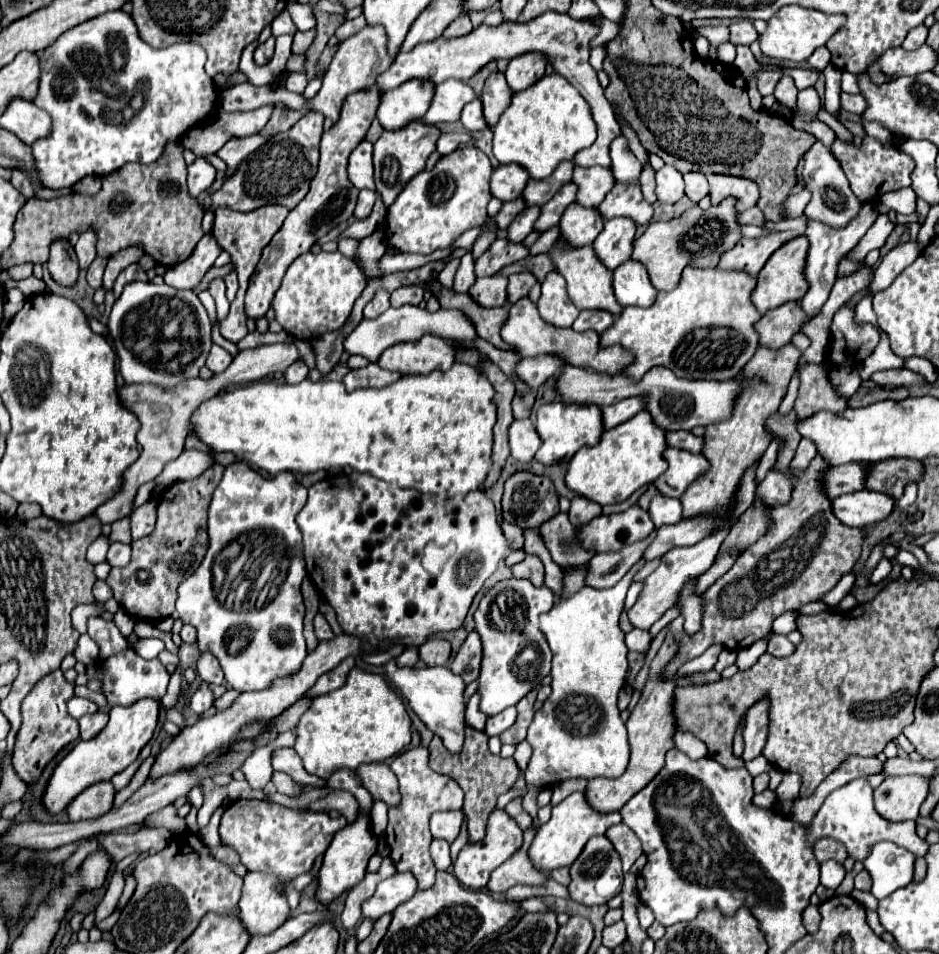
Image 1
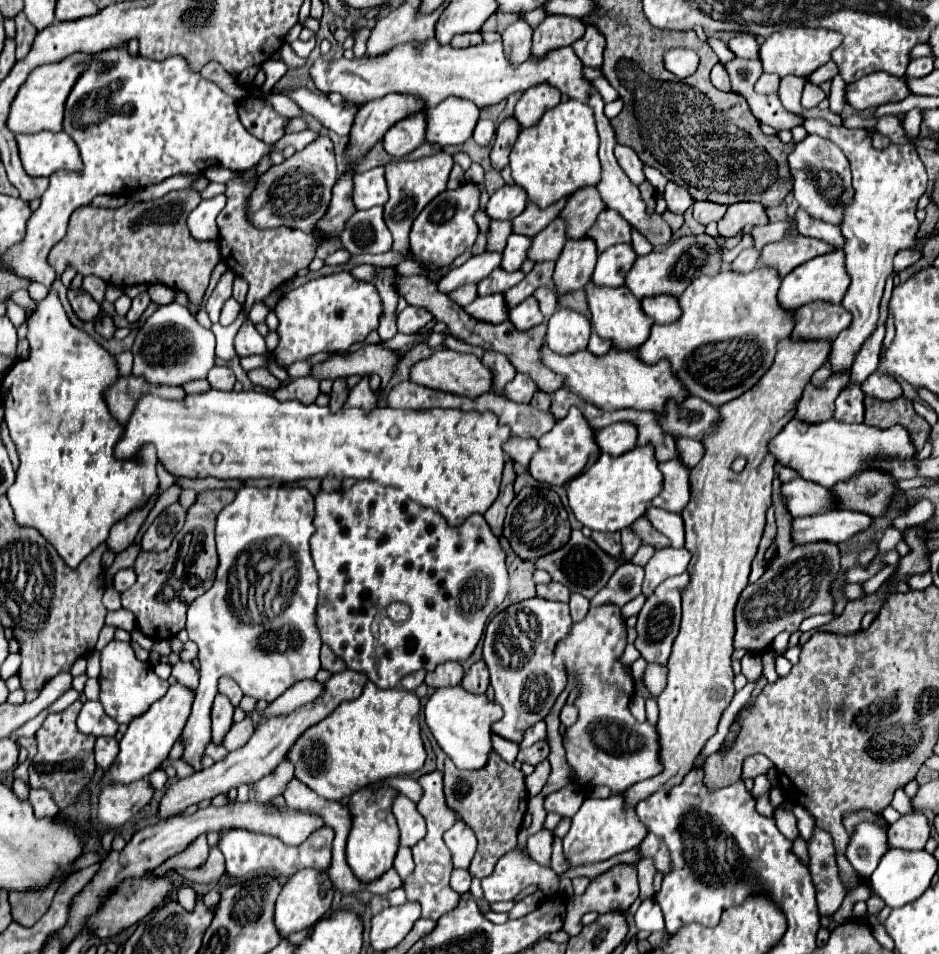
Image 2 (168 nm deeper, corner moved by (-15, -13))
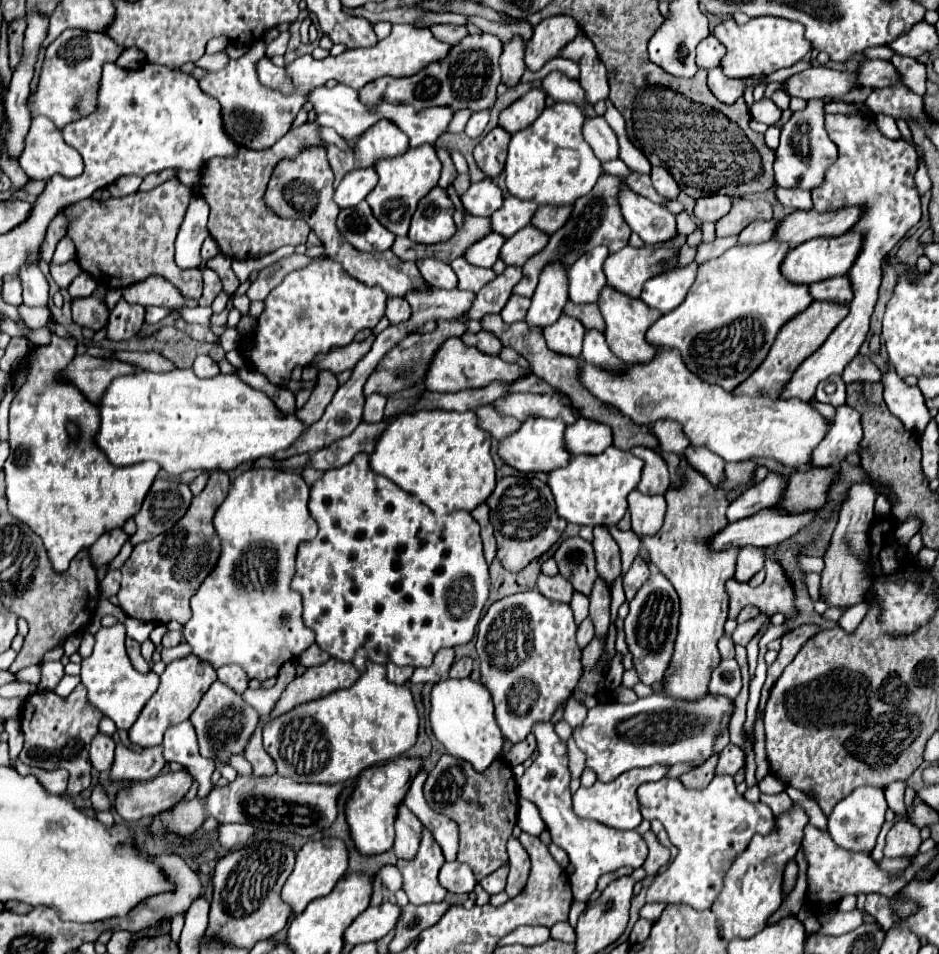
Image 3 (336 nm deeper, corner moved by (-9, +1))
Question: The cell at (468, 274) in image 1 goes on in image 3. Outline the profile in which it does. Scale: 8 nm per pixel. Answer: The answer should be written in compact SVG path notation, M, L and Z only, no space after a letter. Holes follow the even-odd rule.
M425 258L425 260L419 260L417 266L421 270L421 276L427 280L427 284L443 290L457 288L457 274L449 264L435 258Z

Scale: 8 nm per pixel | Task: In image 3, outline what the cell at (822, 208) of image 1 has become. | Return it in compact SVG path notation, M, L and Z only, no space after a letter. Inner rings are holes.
M809 100L805 110L793 112L791 120L781 128L781 142L775 152L775 182L779 188L813 190L825 182L825 172L837 162L837 146L823 126L823 100Z

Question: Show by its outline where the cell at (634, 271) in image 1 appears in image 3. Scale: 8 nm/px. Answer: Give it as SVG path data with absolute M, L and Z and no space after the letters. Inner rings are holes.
M691 262L683 268L665 272L655 276L653 280L645 282L641 300L659 312L671 312L675 310L687 296L691 284L695 282L697 276L697 262Z

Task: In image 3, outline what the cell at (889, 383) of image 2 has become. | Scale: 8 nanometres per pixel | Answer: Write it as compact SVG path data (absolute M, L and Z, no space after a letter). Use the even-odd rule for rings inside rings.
M859 354L849 362L849 366L843 370L845 382L881 382L883 372L871 362L869 356Z

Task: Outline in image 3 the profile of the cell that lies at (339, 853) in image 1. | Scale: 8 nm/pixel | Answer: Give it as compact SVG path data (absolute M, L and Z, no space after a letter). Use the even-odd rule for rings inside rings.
M397 758L381 766L371 766L359 774L355 782L355 790L345 802L345 818L349 824L351 840L361 856L375 856L393 848L393 840L395 840L393 822L395 822L397 804L403 802L403 796L413 776L421 770L421 766L423 766L421 760Z

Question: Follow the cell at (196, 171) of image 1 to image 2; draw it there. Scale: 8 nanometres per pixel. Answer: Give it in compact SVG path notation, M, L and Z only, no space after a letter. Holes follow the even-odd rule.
M219 194L211 200L203 200L187 218L187 228L191 236L199 242L205 240L215 240L217 238L217 224L215 218L225 206L225 196Z

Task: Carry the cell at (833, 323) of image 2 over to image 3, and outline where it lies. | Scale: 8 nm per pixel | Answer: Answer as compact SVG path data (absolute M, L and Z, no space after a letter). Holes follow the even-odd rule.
M837 276L829 278L823 282L815 282L809 286L809 294L813 300L819 302L839 302L839 304L849 304L853 298L853 290L849 284L847 276Z

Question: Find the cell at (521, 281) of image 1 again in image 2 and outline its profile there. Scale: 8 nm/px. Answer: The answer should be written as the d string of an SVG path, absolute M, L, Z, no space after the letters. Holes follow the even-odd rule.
M531 296L513 308L509 318L515 324L515 328L521 328L521 330L529 330L529 328L543 322L543 314L539 312L539 304Z

